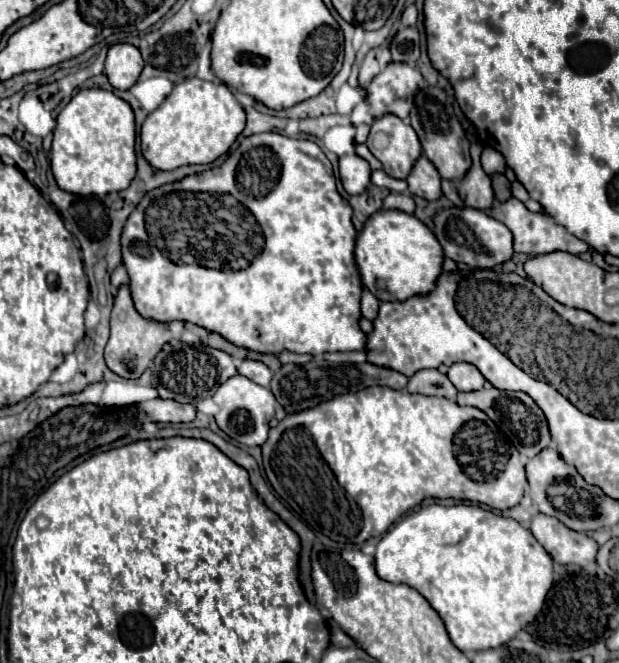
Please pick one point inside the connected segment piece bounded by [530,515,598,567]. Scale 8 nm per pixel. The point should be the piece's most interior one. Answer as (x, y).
(565, 546)

